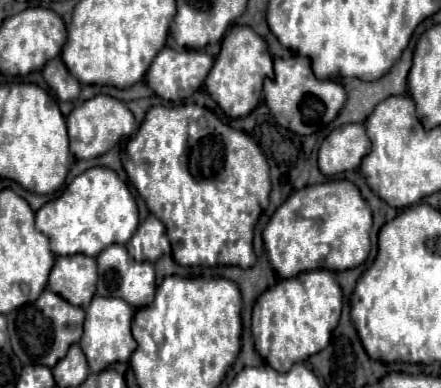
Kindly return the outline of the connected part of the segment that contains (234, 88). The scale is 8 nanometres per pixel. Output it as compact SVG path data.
M233 26L223 38L221 52L205 80L205 88L227 116L241 118L259 104L261 86L267 76L273 76L273 58L267 52L265 40L247 26Z

